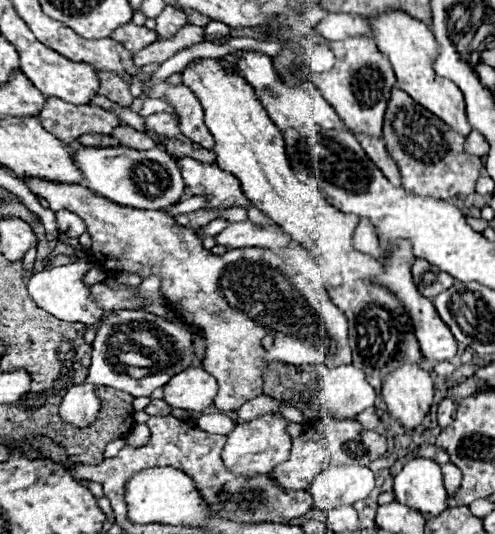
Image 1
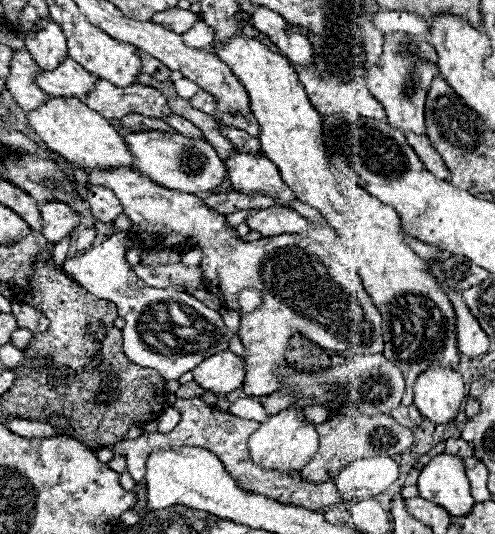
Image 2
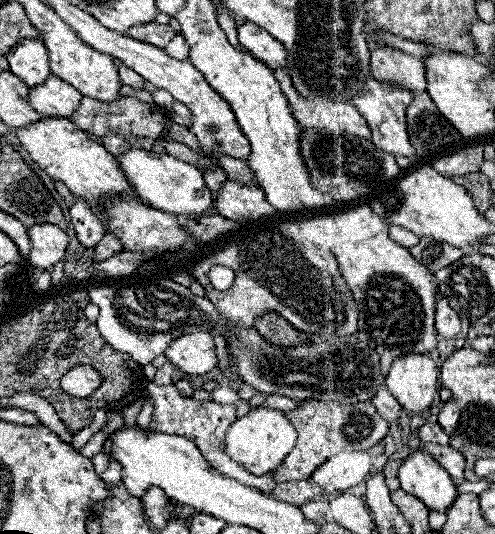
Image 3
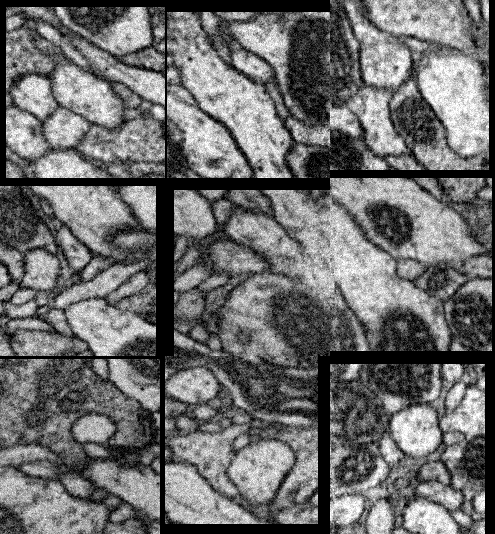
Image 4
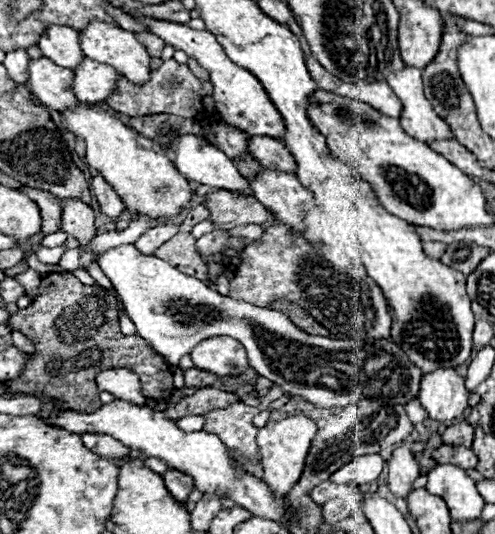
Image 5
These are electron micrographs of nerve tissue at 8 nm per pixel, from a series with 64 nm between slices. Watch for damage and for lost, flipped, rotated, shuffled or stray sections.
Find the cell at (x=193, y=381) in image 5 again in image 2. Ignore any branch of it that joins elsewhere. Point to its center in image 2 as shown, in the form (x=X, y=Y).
(x=190, y=391)

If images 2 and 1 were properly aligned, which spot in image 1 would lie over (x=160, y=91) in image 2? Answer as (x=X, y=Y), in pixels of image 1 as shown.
(x=117, y=111)

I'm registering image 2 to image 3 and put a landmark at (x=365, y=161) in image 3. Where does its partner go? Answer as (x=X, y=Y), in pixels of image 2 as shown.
(x=381, y=145)

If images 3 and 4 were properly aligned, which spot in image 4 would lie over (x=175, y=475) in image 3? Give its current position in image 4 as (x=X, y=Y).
(x=175, y=500)

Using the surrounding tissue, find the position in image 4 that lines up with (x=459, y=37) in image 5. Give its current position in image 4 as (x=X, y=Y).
(x=423, y=62)

